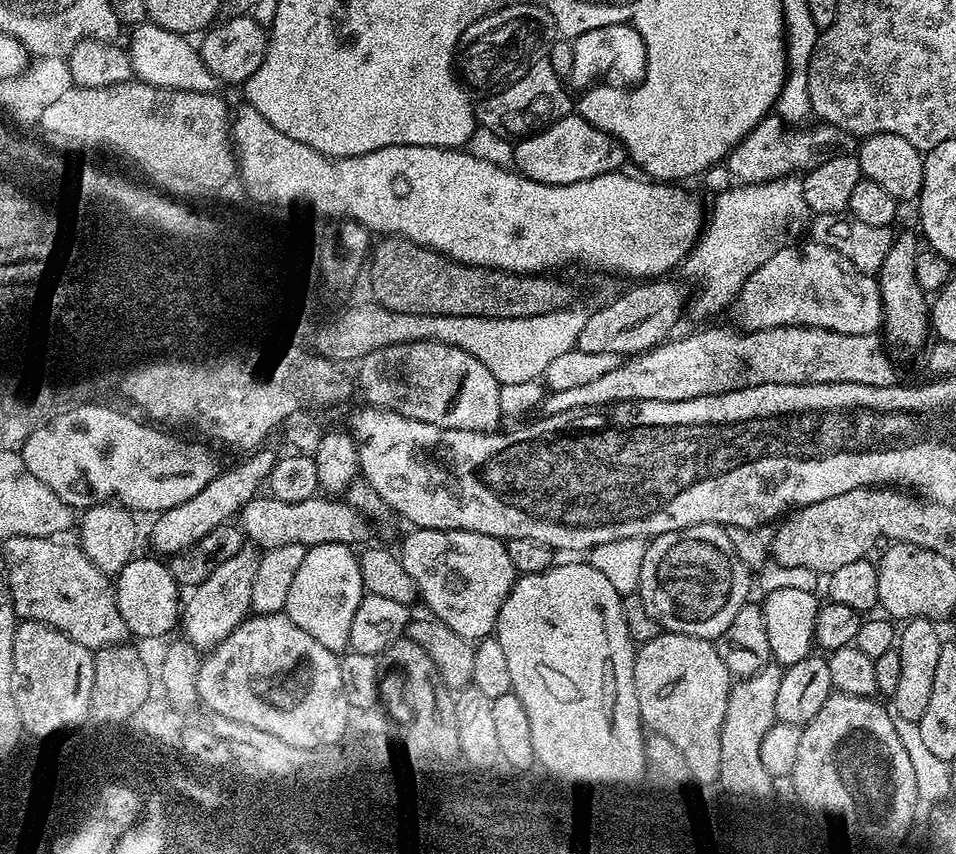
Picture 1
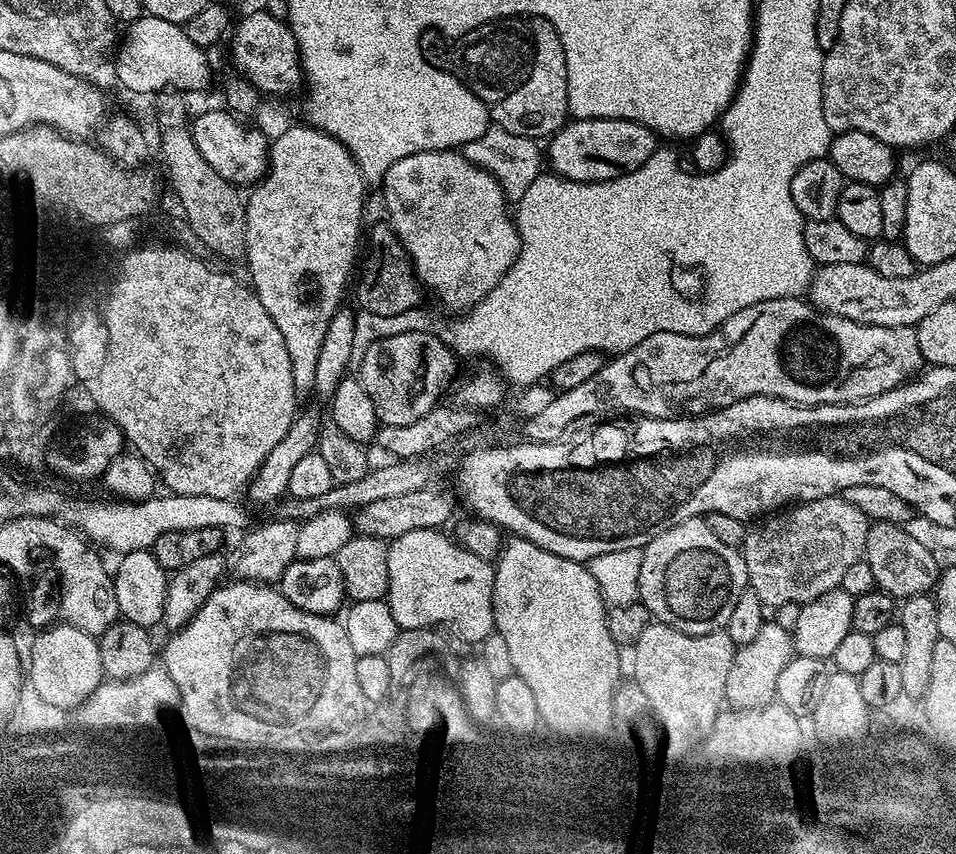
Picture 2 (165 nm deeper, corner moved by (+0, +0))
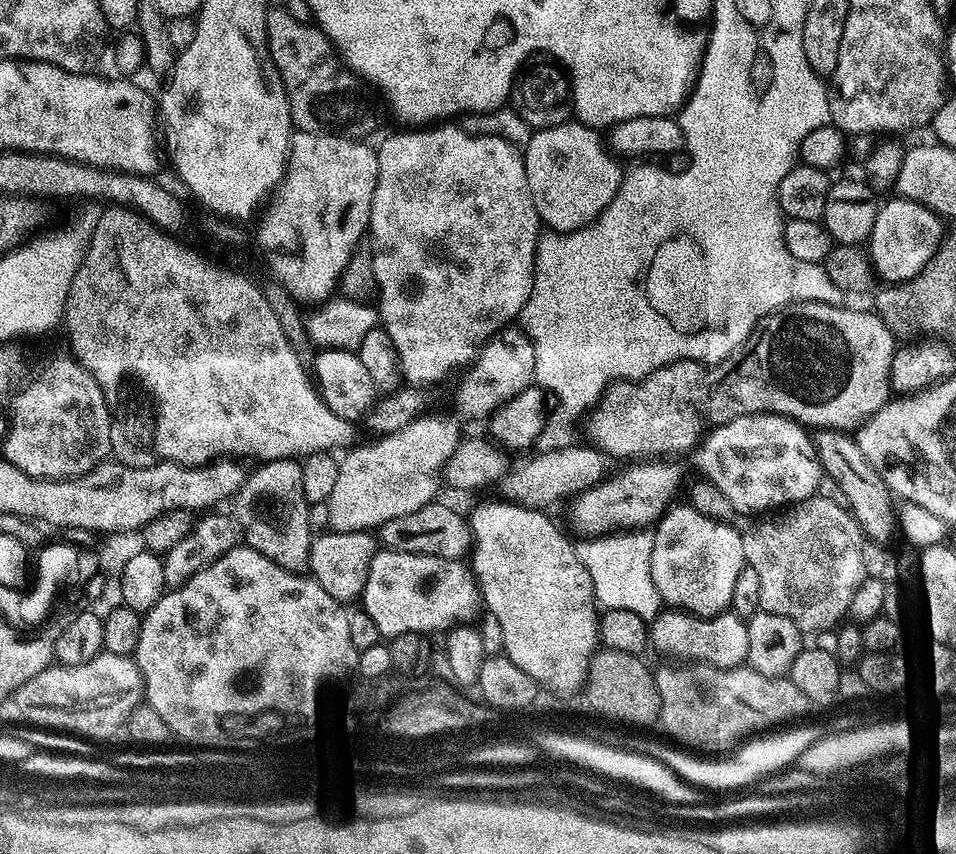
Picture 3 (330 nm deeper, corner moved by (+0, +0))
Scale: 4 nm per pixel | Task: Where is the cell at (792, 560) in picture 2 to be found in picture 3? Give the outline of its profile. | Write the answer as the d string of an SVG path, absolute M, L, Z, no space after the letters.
M823 494L797 500L779 514L753 519L756 521L740 532L744 563L757 578L759 607L790 618L804 634L816 634L829 627L832 612L828 609L828 599L840 575L847 568L861 567L861 530L847 507L836 500Z

